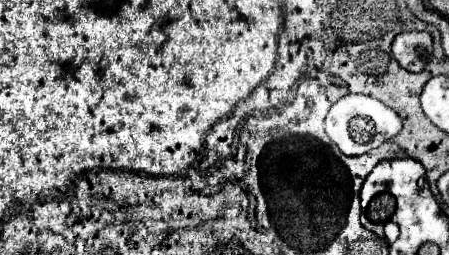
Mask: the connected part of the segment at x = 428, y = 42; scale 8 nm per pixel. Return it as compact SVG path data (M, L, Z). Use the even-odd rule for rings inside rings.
M402 32L392 42L392 56L408 72L422 72L432 54L432 36L428 32Z

